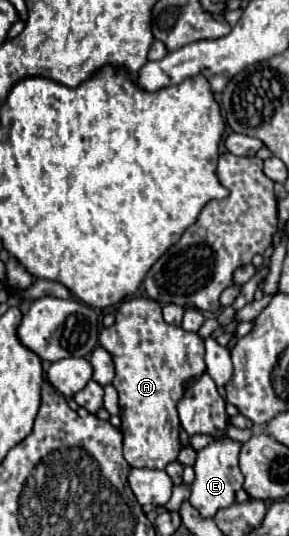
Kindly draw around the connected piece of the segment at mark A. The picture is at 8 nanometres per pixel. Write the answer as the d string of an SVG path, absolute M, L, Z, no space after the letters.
M132 298L124 300L116 312L116 322L110 328L102 328L98 344L112 354L116 376L112 386L120 396L120 418L124 434L124 458L132 468L154 468L164 470L170 462L176 460L180 452L178 432L180 420L176 412L178 400L186 394L188 382L200 378L206 372L204 364L204 338L196 332L186 332L182 326L166 324L156 300L150 298Z

